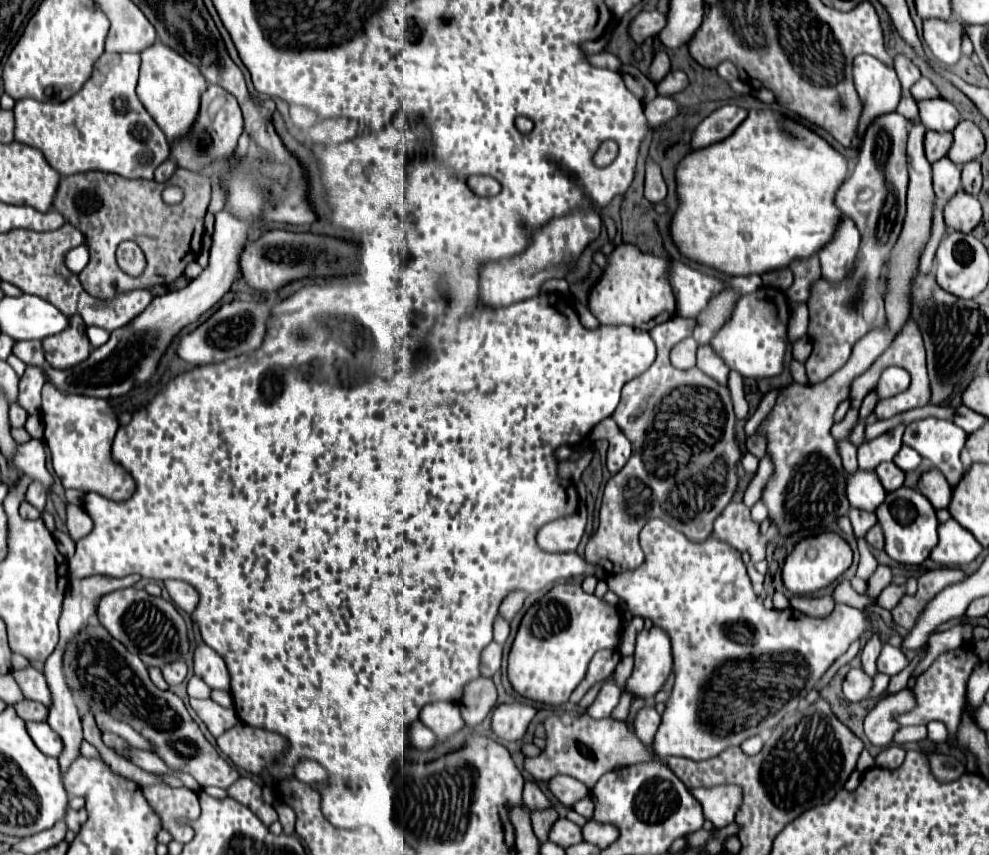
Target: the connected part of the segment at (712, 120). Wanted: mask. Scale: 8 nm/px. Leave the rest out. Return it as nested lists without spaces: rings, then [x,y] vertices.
[[[726,104],[724,108],[714,110],[706,116],[694,130],[692,148],[704,148],[728,138],[746,118],[746,110],[734,104]]]

